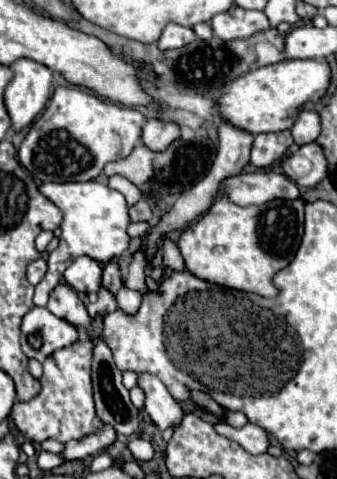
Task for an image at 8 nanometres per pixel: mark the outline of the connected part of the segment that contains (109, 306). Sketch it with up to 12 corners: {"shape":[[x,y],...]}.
{"shape":[[105,287],[99,299],[87,305],[91,319],[117,309],[115,297]]}

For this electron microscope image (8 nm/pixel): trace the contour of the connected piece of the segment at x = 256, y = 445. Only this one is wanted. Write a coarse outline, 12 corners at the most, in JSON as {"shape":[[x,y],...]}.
{"shape":[[221,421],[217,433],[253,455],[265,453],[269,437],[253,423],[235,429]]}

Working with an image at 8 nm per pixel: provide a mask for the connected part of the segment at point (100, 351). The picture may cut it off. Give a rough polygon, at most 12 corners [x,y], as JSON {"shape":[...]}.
{"shape":[[95,345],[91,377],[97,417],[137,433],[139,411],[111,349]]}

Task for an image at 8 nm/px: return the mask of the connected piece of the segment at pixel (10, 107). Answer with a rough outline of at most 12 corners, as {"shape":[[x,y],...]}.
{"shape":[[17,59],[5,89],[13,129],[21,131],[43,111],[53,71]]}

